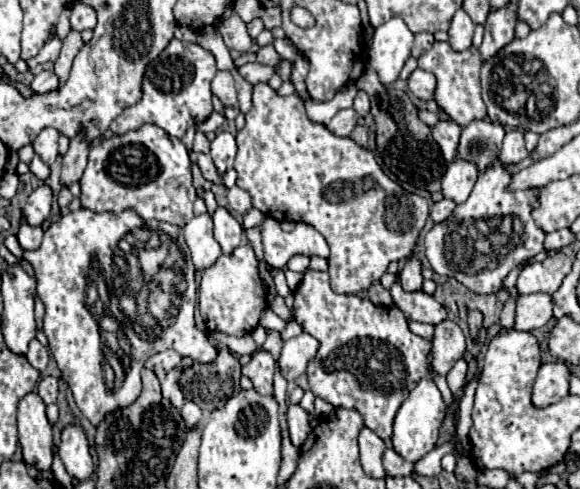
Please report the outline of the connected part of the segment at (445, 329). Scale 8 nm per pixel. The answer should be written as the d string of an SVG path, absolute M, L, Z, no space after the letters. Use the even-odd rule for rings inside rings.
M451 319L437 323L431 343L433 343L431 369L437 375L447 375L449 369L455 365L455 361L461 359L465 353L465 337L461 335L461 327Z

